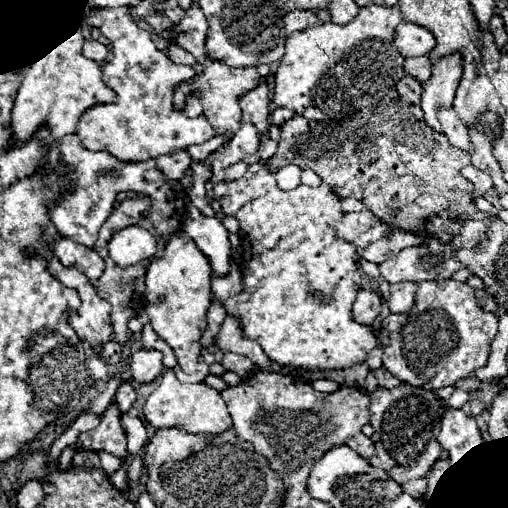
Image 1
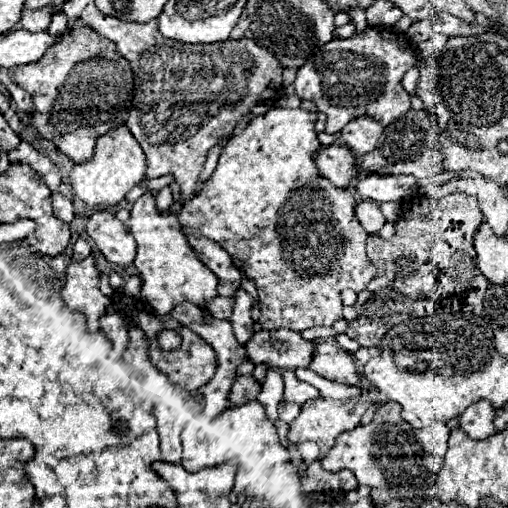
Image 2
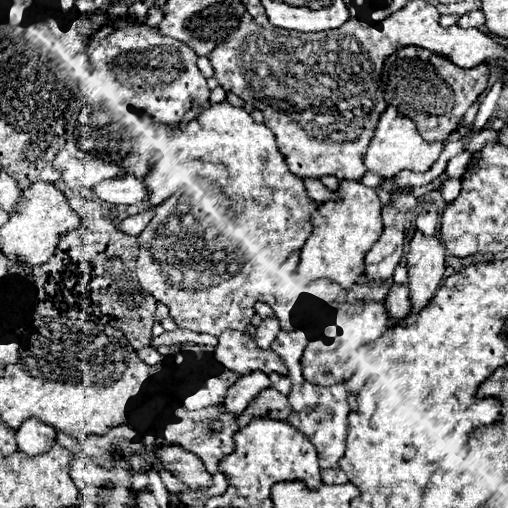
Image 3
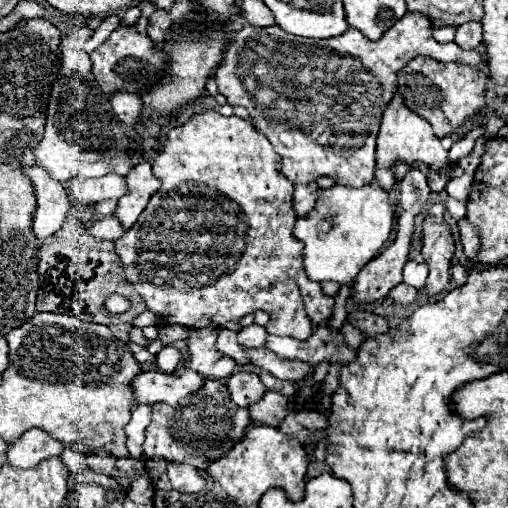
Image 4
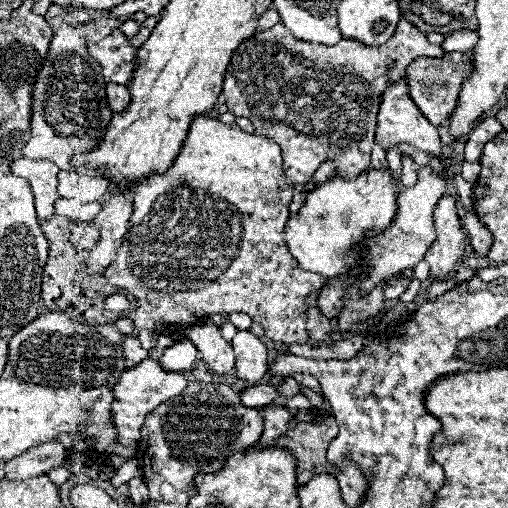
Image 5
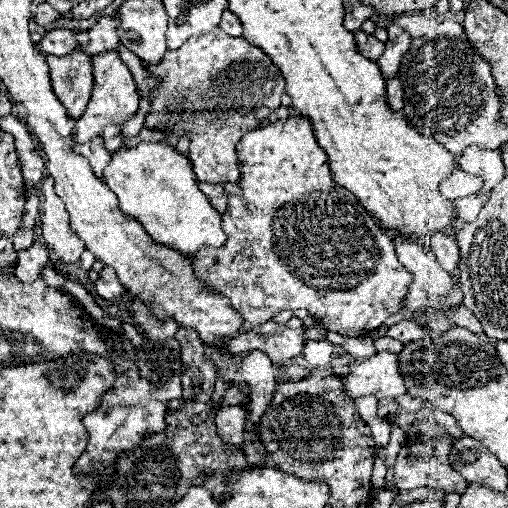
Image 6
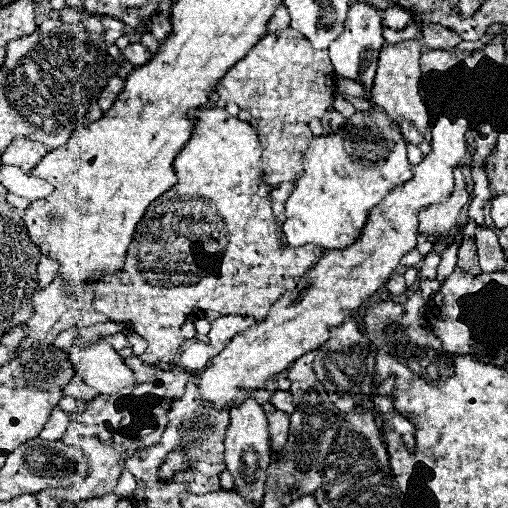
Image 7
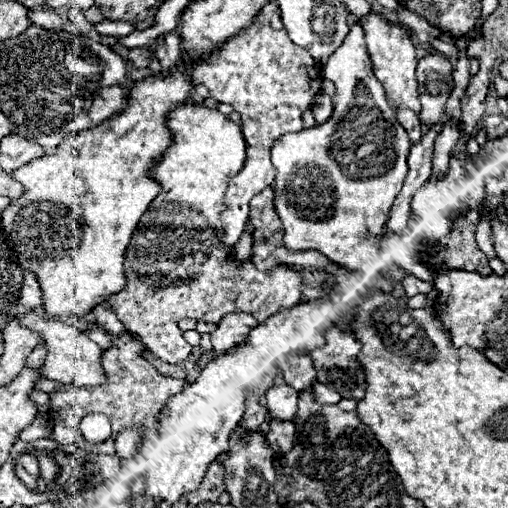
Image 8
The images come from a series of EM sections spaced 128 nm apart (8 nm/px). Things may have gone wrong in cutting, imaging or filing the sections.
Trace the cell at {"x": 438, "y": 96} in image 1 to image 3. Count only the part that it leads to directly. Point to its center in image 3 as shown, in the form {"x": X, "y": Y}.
{"x": 43, "y": 217}

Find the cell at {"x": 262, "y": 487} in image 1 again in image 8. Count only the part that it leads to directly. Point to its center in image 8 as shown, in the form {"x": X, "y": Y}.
{"x": 435, "y": 74}

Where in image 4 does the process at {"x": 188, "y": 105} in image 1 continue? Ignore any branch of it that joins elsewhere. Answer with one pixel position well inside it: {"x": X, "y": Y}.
{"x": 246, "y": 389}

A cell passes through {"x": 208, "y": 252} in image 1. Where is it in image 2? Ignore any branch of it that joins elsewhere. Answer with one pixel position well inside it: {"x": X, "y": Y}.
{"x": 242, "y": 327}

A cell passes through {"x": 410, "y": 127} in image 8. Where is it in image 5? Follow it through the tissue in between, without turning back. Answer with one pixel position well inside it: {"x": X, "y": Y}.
{"x": 410, "y": 169}

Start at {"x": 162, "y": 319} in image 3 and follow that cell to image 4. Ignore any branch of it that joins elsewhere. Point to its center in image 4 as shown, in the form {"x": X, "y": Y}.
{"x": 148, "y": 319}

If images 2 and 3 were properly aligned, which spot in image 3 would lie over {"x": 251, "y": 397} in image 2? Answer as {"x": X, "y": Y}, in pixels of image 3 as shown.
{"x": 265, "y": 399}

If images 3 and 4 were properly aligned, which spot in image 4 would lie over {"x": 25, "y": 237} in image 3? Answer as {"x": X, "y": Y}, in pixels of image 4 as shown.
{"x": 20, "y": 232}

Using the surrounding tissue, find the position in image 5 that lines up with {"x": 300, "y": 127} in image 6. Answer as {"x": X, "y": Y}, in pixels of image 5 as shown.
{"x": 207, "y": 127}

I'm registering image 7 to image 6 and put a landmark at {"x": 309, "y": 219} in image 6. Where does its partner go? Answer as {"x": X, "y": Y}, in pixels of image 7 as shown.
{"x": 198, "y": 219}

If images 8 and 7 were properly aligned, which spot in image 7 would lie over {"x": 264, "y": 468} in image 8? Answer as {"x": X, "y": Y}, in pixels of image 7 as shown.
{"x": 260, "y": 472}

